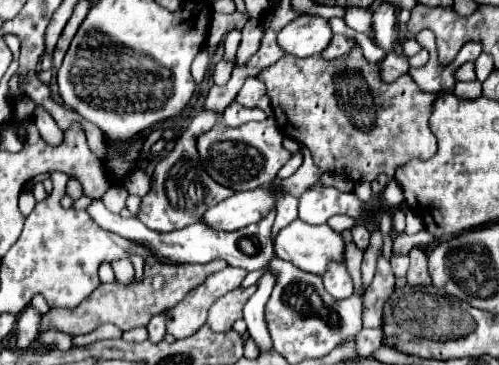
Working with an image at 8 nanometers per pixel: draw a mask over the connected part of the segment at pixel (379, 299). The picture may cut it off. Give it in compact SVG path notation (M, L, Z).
M379 257L375 277L363 295L363 299L365 299L365 317L363 317L365 323L363 325L365 327L383 329L383 313L385 313L383 307L389 301L393 287L395 287L395 277L393 277L391 265L389 265L389 259Z

